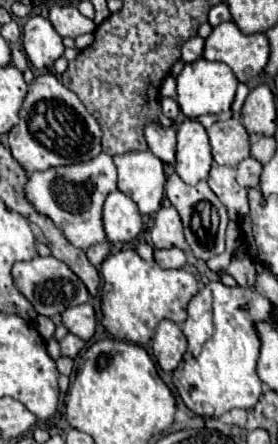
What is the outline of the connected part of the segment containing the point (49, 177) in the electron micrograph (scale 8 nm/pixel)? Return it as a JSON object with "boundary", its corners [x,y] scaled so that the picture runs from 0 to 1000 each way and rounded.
{"boundary":[[[363,342],[342,360],[299,369],[212,374],[212,378],[176,378],[162,387],[104,392],[104,405],[90,414],[90,437],[104,455],[126,464],[126,473],[169,482],[263,554],[313,563],[385,541],[363,500],[363,473],[385,437],[406,432],[414,423],[421,423],[421,387],[406,356]]]}

